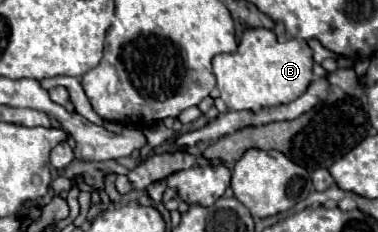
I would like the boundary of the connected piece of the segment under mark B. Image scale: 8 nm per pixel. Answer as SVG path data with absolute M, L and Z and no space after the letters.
M247 29L241 37L239 49L235 53L229 55L217 55L213 57L213 73L217 77L217 89L221 91L221 99L215 99L215 107L219 111L227 111L227 107L231 111L241 111L241 109L249 109L249 111L259 111L265 107L273 107L273 105L283 105L289 101L295 101L297 97L301 97L307 87L313 81L313 51L309 49L309 45L305 41L277 41L275 33L269 29Z

